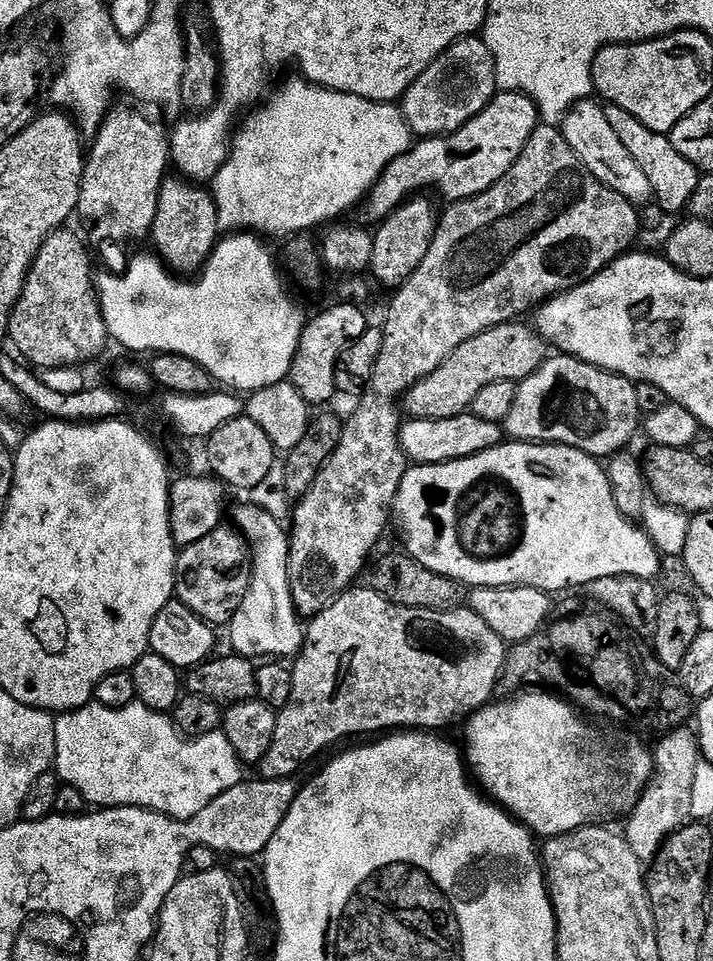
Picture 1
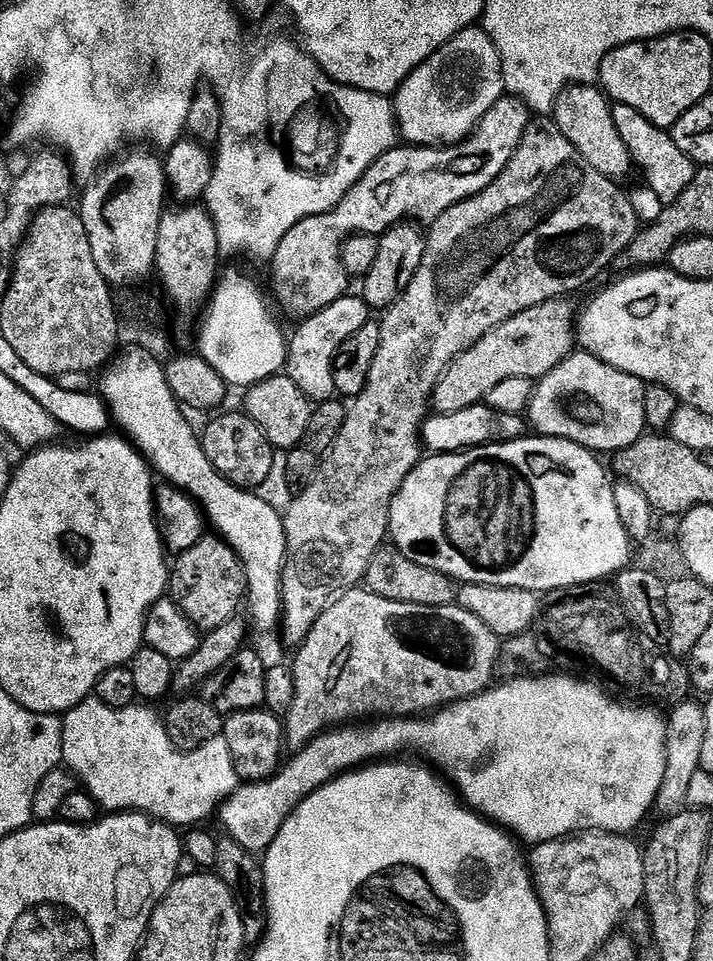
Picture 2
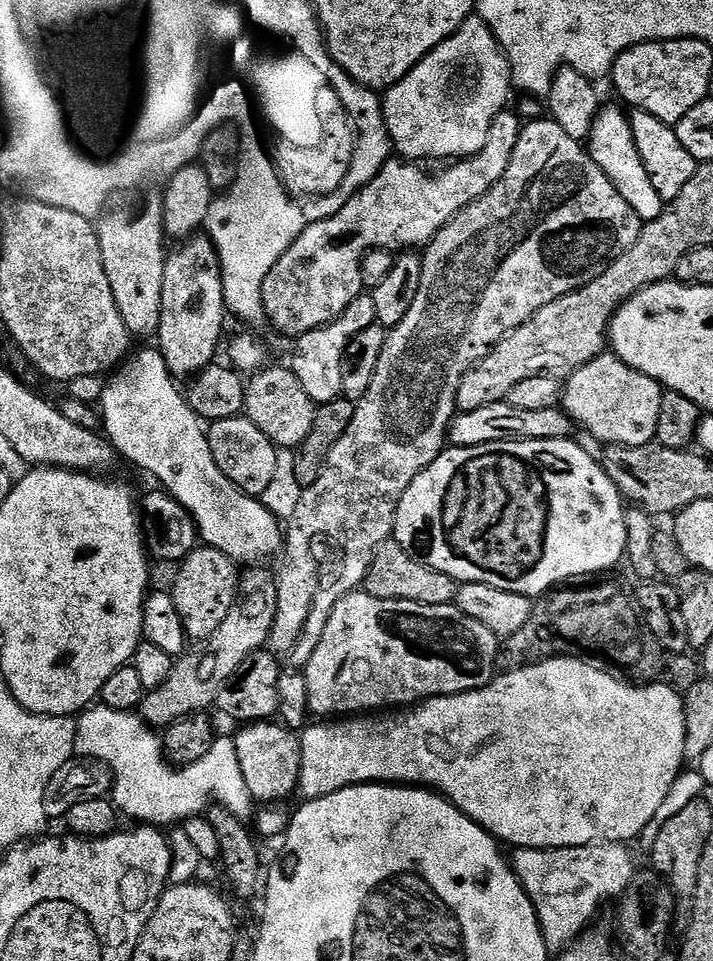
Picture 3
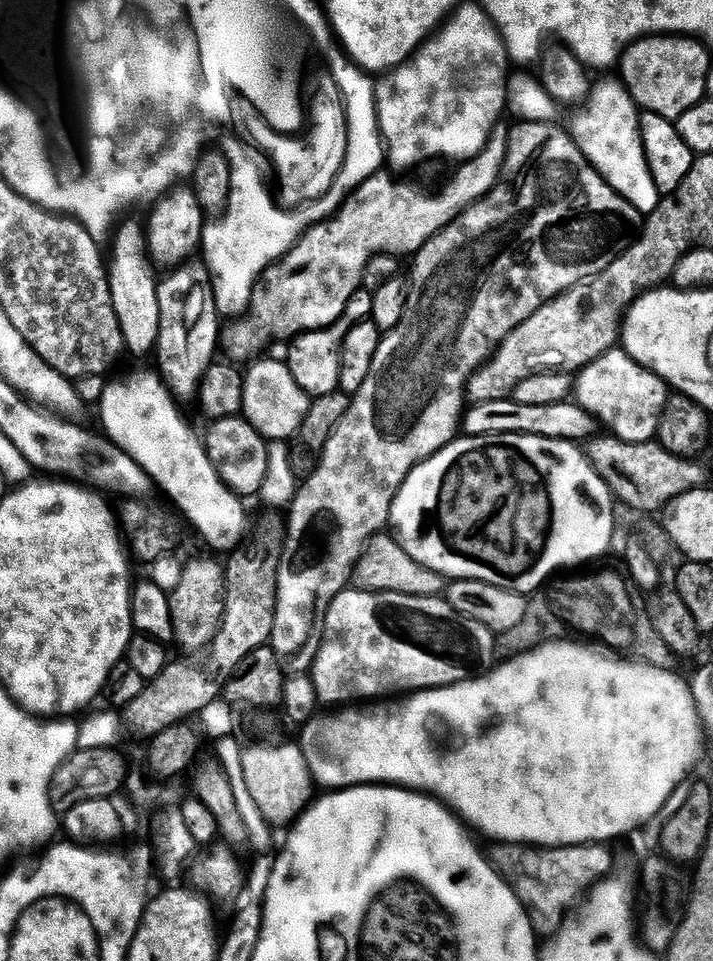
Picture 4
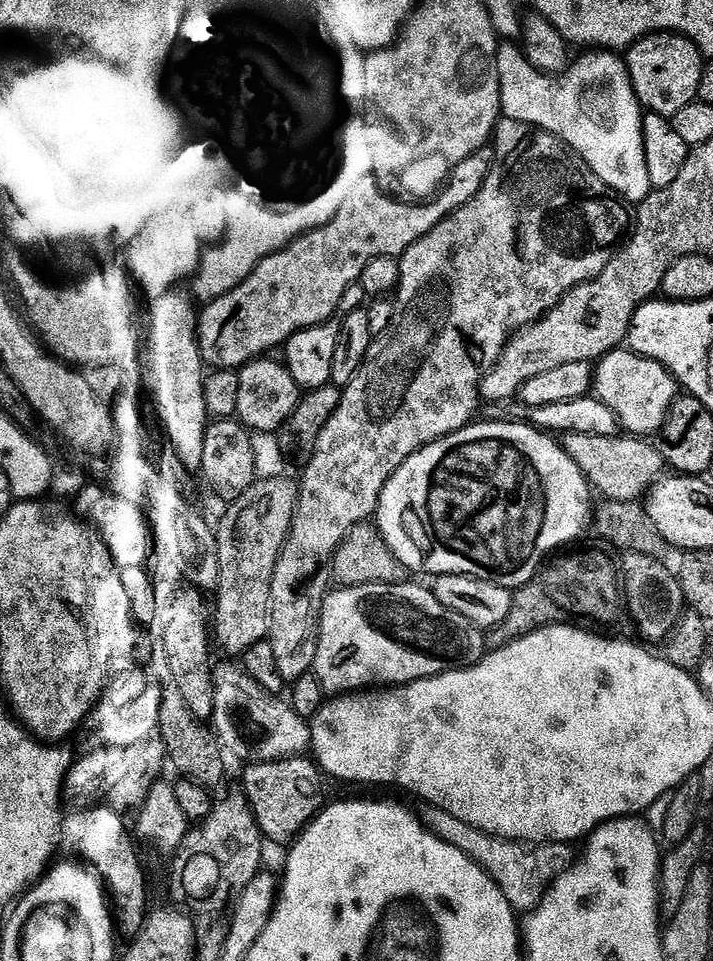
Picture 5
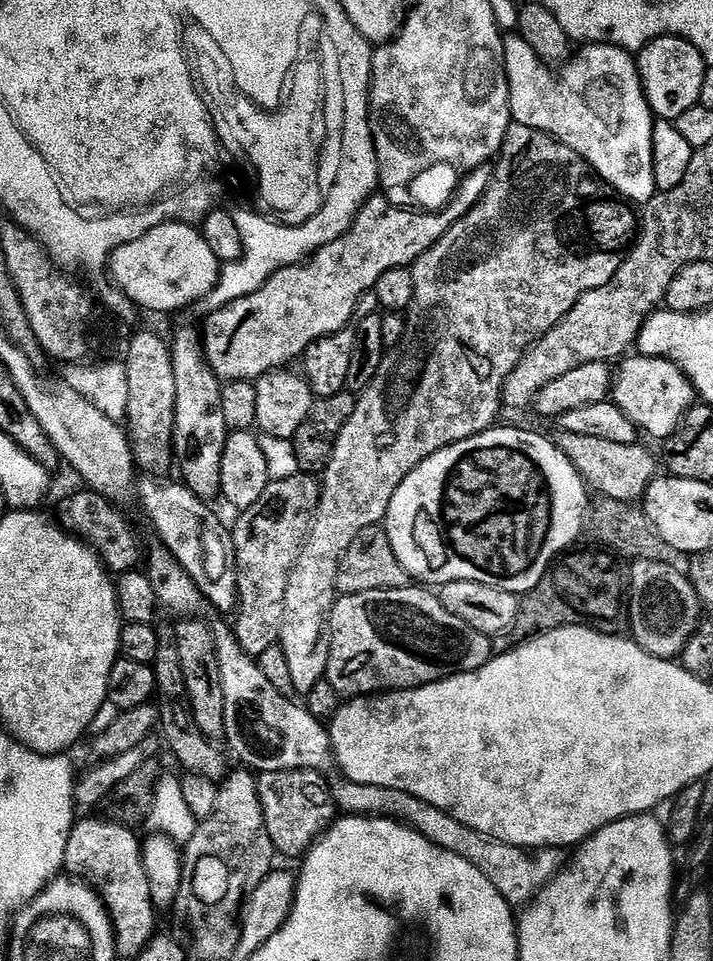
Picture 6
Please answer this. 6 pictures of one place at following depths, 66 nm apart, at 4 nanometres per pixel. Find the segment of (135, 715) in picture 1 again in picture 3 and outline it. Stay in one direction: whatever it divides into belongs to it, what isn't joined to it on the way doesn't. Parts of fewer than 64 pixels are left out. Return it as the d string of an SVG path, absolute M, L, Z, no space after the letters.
M92 706L79 713L74 748L79 755L81 752L92 762L99 762L108 768L111 772L110 799L113 805L123 815L125 812L130 819L136 820L132 822L144 826L179 825L188 817L203 813L213 803L212 796L224 806L249 803L250 800L248 787L238 766L236 741L231 735L217 735L209 753L193 764L173 766L165 759L161 737L139 715Z

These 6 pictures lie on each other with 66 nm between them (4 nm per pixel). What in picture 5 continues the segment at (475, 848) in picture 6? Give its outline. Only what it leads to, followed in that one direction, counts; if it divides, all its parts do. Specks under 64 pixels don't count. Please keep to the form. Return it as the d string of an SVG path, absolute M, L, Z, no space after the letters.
M499 838L485 839L485 844L480 844L474 851L474 859L481 865L485 872L492 877L492 880L500 888L500 892L512 905L517 913L527 914L537 908L545 892L551 888L552 883L561 873L568 871L573 863L571 847L568 844L557 844L555 842L545 843L543 846L527 846L522 842L511 842Z

